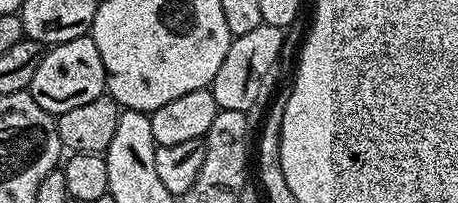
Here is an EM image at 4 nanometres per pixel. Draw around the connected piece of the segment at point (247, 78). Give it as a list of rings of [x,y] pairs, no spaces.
[[[262,23],[259,29],[251,33],[236,36],[227,49],[227,57],[223,57],[223,65],[219,65],[219,73],[215,73],[211,90],[218,108],[223,111],[252,112],[261,90],[265,87],[265,78],[273,71],[277,59],[282,58],[281,50],[285,44],[286,32],[279,27]]]

